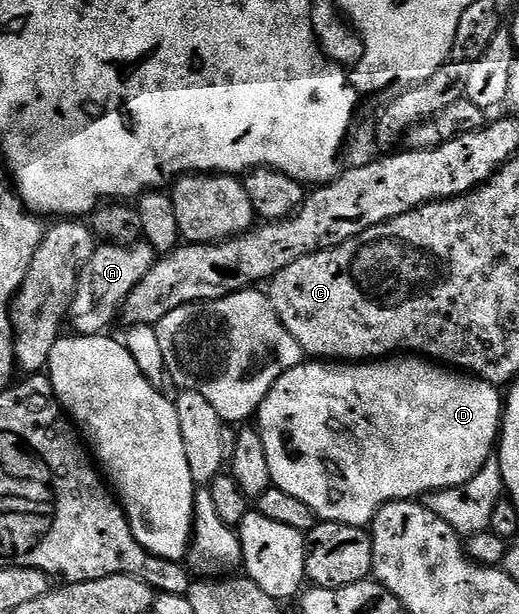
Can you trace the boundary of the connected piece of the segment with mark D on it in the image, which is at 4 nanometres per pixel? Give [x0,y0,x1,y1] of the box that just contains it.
[255,357,503,528]

